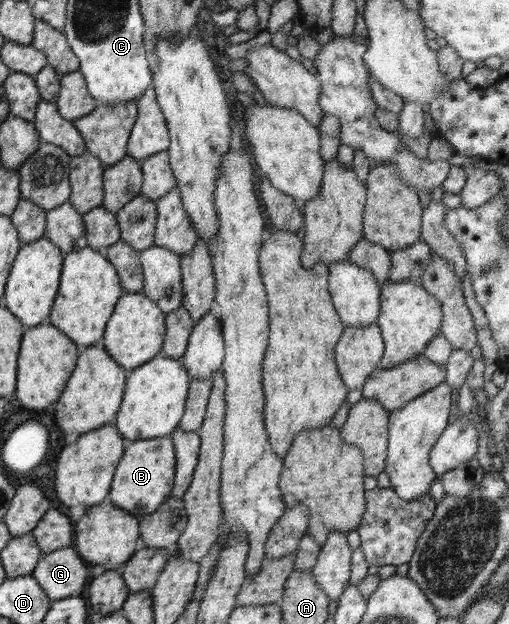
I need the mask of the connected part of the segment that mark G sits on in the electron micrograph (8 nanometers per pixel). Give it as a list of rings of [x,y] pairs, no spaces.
[[[73,546],[54,550],[39,558],[33,578],[52,600],[80,596],[87,582],[89,564],[81,559]]]

